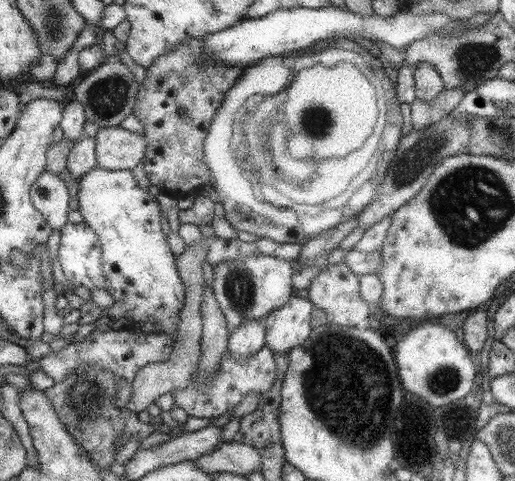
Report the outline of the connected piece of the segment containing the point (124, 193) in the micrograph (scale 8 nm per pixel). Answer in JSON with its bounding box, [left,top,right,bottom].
[78,165,184,333]

